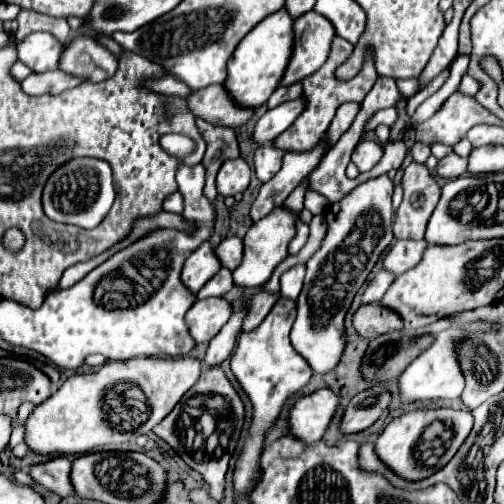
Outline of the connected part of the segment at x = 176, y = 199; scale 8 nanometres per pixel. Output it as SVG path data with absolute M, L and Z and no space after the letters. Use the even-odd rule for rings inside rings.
M180 192L170 194L168 200L166 200L166 204L164 204L164 210L174 212L174 214L182 214L182 210L184 210L184 196Z

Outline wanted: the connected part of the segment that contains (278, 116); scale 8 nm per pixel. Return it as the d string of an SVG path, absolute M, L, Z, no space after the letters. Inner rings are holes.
M300 96L298 100L284 102L272 110L268 110L258 122L254 130L254 138L258 144L272 142L278 134L282 134L306 108L306 98Z

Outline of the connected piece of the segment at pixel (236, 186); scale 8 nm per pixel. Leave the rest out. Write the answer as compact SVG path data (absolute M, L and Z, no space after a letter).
M236 158L236 160L226 160L216 176L216 188L218 194L222 196L234 196L238 192L244 192L250 184L250 176L252 170L246 164L244 158Z

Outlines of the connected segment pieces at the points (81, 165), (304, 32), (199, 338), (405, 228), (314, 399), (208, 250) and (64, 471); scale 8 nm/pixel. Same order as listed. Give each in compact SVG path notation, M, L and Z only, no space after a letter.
M72 158L66 164L58 166L46 180L42 190L42 208L50 220L94 228L104 220L104 216L112 208L114 198L116 192L112 186L112 170L104 160Z
M314 10L296 18L294 58L286 68L286 78L282 84L294 84L314 74L330 56L334 36L336 30L332 22Z
M226 298L196 300L186 314L186 324L196 342L210 342L232 316L234 308Z
M410 162L402 176L404 200L394 218L394 236L400 238L424 238L426 224L440 200L440 186L430 174L426 164Z
M318 390L312 396L300 398L290 410L290 432L308 442L320 440L328 430L338 406L340 396L332 390Z
M206 240L186 260L186 266L182 270L182 282L186 282L186 286L190 286L190 290L198 292L220 268L222 268L222 264L220 264L218 256L214 254L214 246L210 244L210 240Z
M56 456L48 462L40 462L40 464L30 466L28 474L36 484L40 484L46 490L52 490L64 498L74 492L70 486L70 478L68 478L70 466L72 466L72 462L66 456Z

